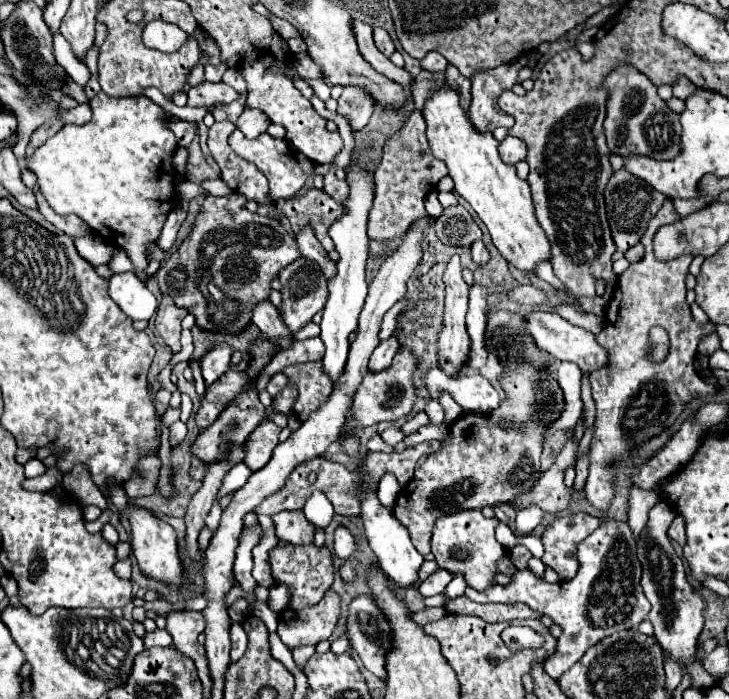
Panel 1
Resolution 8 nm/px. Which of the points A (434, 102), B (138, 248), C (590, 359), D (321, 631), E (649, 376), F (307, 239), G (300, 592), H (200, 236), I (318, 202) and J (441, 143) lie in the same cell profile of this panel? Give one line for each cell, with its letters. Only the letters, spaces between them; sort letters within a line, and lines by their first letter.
A J
B
C
D
E
F
G
H
I

